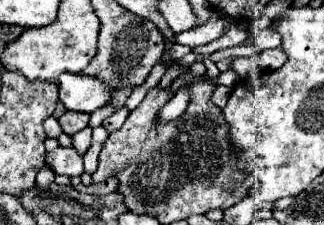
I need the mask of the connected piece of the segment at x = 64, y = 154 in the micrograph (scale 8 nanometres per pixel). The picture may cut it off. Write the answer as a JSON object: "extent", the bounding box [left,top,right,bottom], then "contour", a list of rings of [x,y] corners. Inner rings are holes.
{"extent":[44,148,84,176],"contour":[[[56,148],[52,152],[46,152],[44,162],[52,168],[54,174],[80,176],[84,172],[82,156],[74,148]]]}

